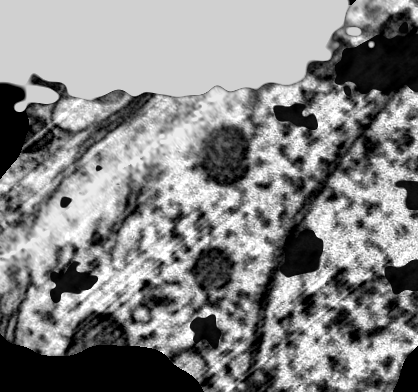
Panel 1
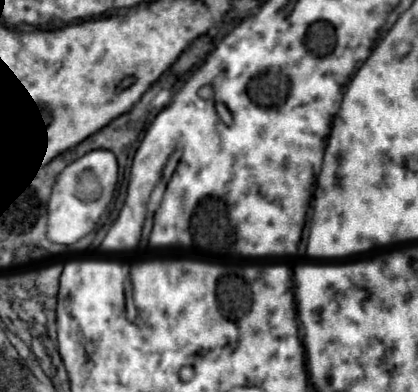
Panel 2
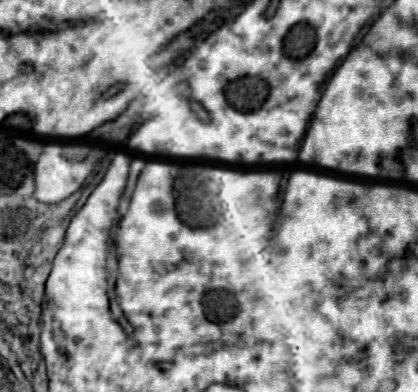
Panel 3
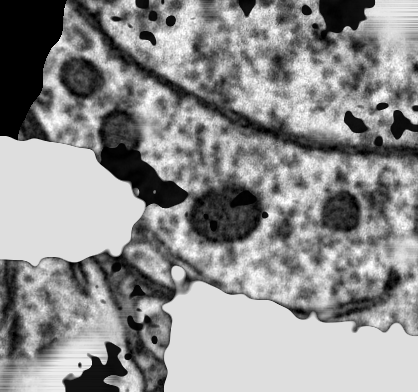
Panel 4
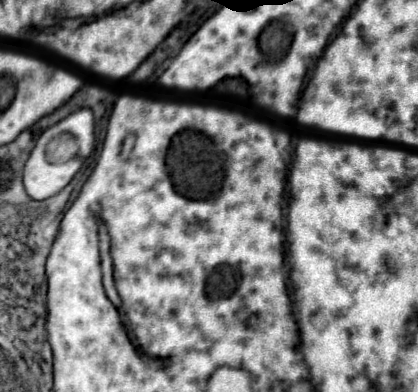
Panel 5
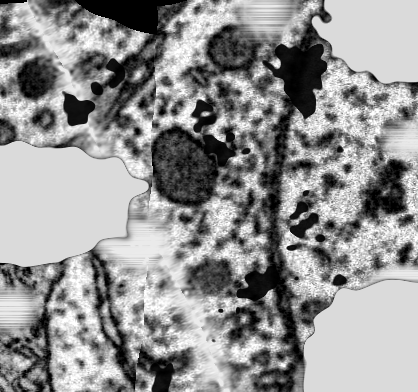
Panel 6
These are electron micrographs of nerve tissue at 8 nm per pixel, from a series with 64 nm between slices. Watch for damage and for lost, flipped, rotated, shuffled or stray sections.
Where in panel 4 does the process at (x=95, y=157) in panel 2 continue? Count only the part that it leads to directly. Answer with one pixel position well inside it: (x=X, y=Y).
(x=165, y=330)

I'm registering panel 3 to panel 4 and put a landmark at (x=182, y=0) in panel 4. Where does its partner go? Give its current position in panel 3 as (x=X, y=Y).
(x=390, y=131)

